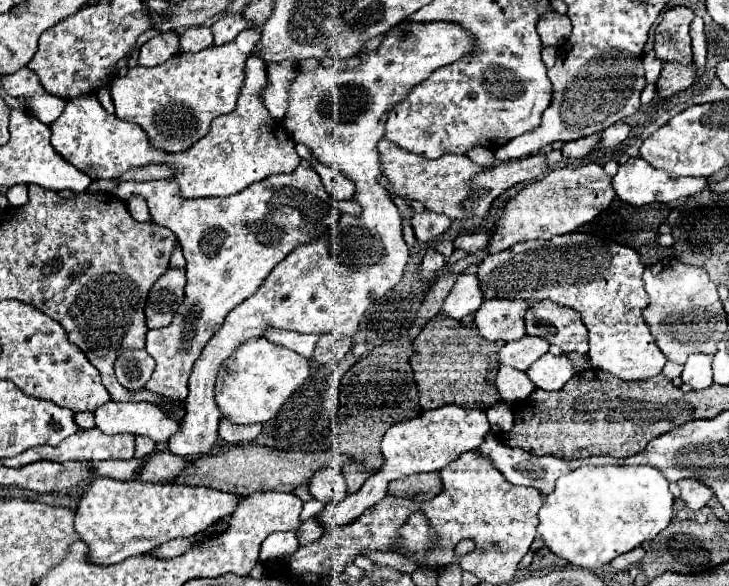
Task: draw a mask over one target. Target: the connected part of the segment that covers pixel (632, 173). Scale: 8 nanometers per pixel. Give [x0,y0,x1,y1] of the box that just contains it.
[613,158,707,206]

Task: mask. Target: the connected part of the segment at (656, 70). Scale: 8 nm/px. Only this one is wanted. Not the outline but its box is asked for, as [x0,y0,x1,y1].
[643,52,663,84]

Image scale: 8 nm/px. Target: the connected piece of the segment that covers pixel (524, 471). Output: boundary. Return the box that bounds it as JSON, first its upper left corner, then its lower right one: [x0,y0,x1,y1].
[479,433,575,496]

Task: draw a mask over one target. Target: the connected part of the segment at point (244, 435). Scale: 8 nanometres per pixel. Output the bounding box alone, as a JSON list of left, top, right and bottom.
[219,416,263,444]

